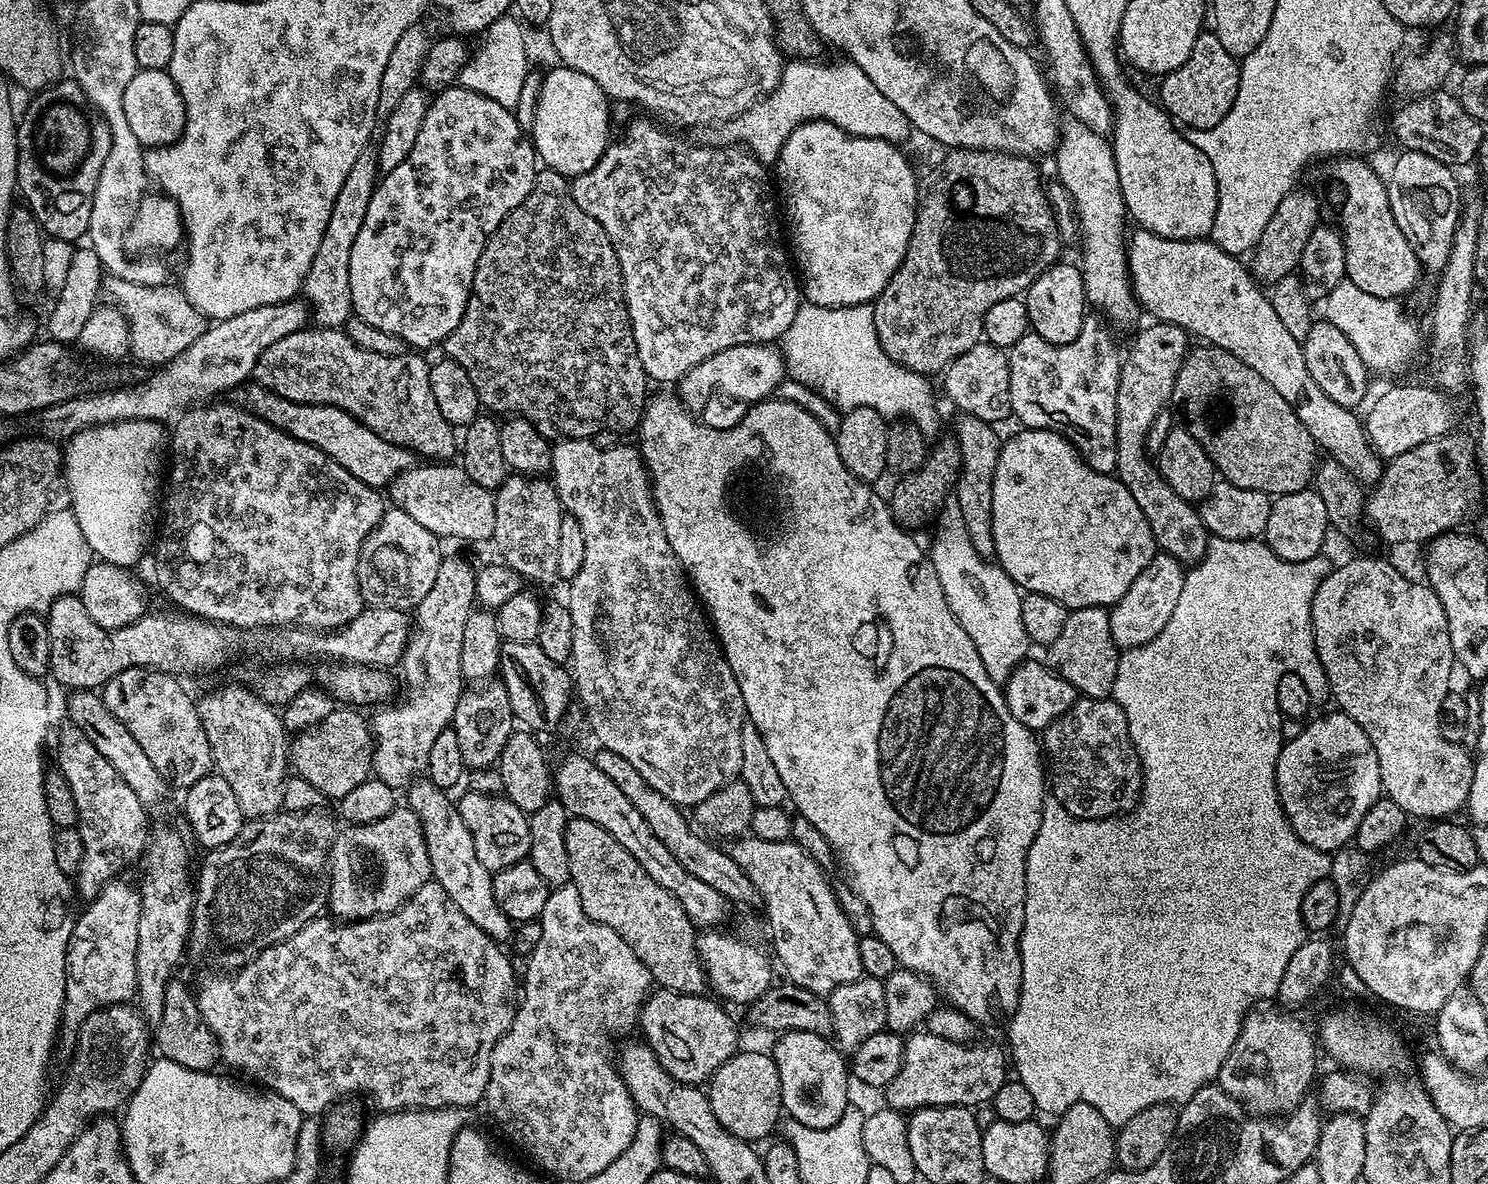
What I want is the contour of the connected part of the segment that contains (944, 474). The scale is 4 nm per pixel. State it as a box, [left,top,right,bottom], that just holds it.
[890,435,962,530]

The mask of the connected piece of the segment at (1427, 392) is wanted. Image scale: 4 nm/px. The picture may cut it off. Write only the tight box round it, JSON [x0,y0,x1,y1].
[1363,384,1452,461]

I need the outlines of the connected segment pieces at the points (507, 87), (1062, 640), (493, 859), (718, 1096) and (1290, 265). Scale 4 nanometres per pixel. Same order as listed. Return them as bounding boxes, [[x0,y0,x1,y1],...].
[[459,15,528,109],[1046,606,1121,699],[458,790,530,874],[706,1050,783,1142],[1250,188,1320,284]]

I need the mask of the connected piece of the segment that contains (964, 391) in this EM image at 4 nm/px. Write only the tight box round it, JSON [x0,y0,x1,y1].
[942,342,1012,425]

